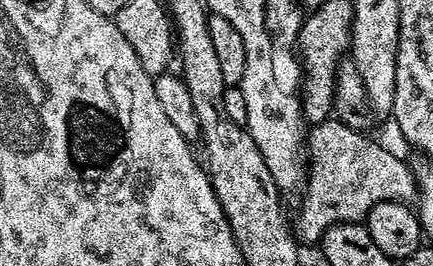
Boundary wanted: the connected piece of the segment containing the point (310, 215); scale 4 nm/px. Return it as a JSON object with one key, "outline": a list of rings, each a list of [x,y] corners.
{"outline":[[[331,116],[309,127],[304,146],[308,151],[308,177],[302,211],[292,222],[299,243],[317,243],[329,226],[338,222],[362,222],[366,213],[381,202],[409,203],[417,195],[414,171],[386,146],[373,142],[369,133],[359,132]]]}

